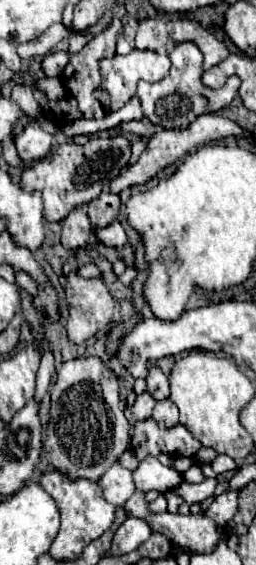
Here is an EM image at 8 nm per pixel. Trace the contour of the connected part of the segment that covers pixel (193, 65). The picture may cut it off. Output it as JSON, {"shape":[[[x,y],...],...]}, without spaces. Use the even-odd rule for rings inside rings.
{"shape":[[[179,43],[171,53],[171,73],[163,77],[159,83],[147,83],[139,81],[137,97],[141,99],[141,107],[145,117],[163,127],[163,129],[187,129],[193,117],[205,115],[205,113],[215,113],[223,107],[227,107],[233,97],[237,95],[239,89],[239,79],[233,75],[227,79],[227,83],[221,89],[209,89],[201,83],[201,73],[203,73],[203,55],[197,45],[193,43]]]}

